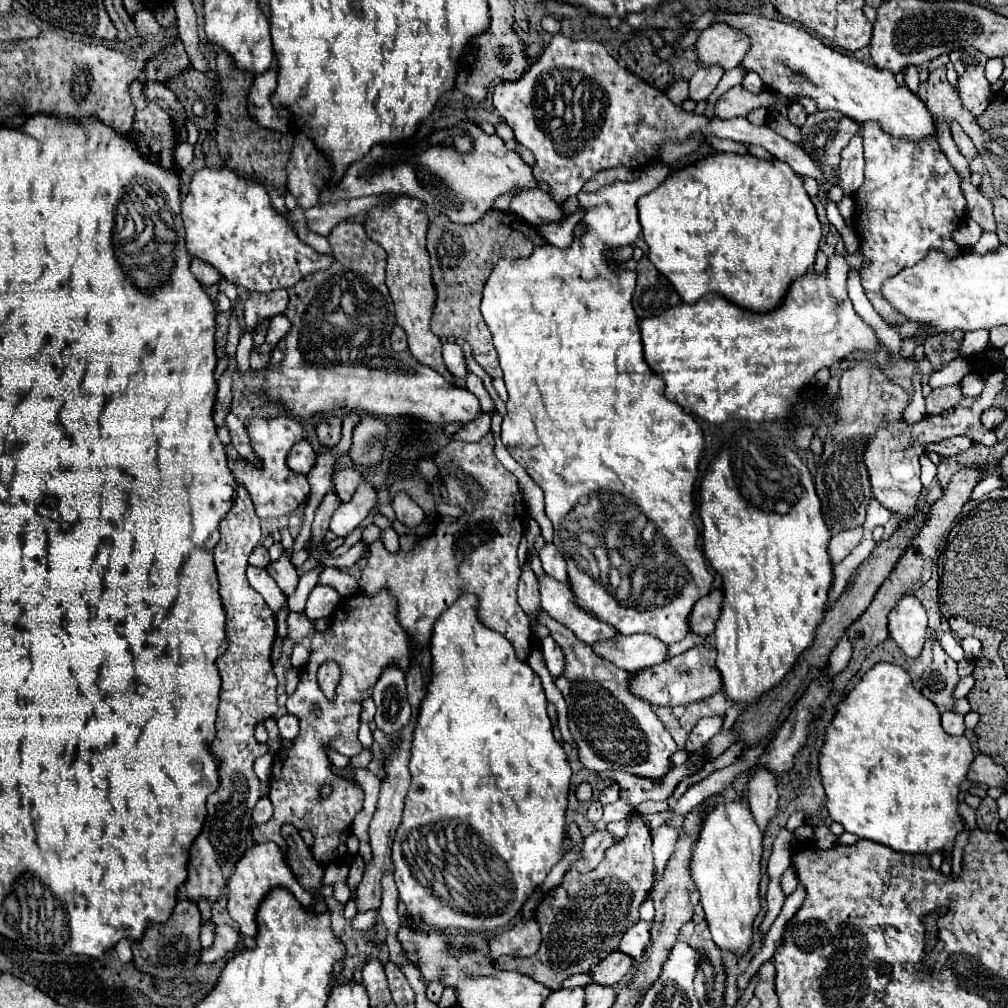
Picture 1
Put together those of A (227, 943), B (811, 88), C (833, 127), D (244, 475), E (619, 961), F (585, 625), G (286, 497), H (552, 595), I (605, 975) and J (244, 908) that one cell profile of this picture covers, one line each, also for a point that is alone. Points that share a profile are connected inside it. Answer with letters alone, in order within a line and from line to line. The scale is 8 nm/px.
A
B
C
D G
E I
F H
J

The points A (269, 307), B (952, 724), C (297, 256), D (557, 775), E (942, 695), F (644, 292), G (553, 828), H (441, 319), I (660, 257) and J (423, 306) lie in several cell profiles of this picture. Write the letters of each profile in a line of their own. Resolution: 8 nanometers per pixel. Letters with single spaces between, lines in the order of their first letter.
A
B
C
D G
E
F
H
I
J

